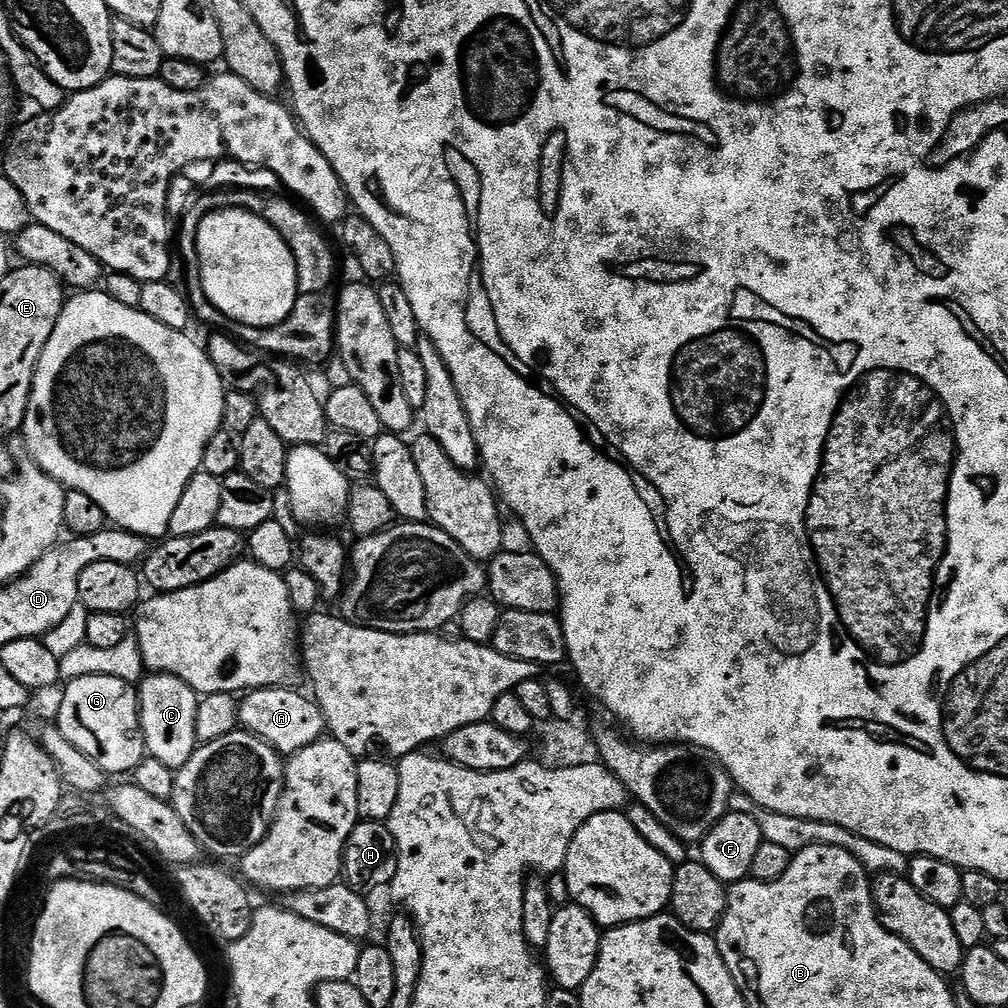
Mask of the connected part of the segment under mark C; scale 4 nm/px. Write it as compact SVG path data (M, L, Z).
M152 672L140 681L138 695L140 733L144 736L147 755L173 770L186 766L198 747L195 728L199 708L198 693L186 682L182 682L182 678L172 676L169 672Z

